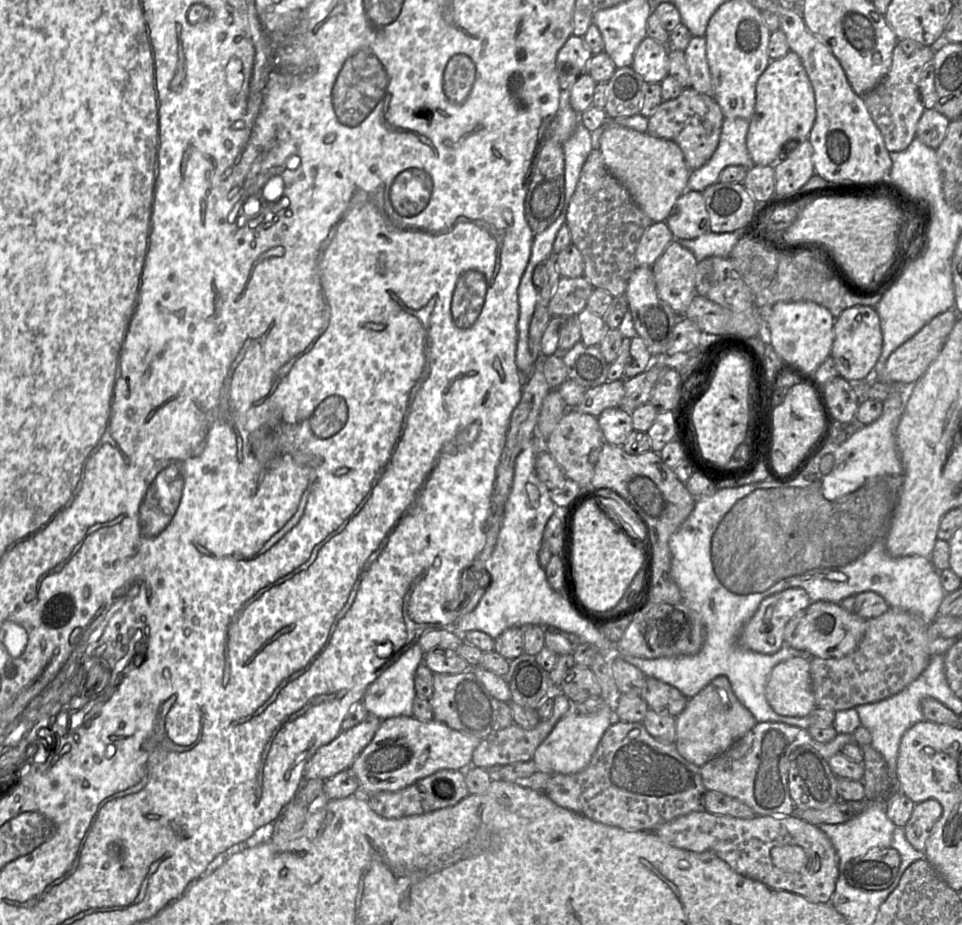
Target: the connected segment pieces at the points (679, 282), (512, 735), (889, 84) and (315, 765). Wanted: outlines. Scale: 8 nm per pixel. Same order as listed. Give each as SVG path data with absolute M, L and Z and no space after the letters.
M673 240L651 266L660 298L680 316L696 295L697 263L691 251Z
M554 691L553 694L554 705L552 714L548 719L540 720L538 725L531 730L525 730L513 723L504 729L491 733L488 737L481 740L474 750L471 765L491 771L508 764L532 760L536 749L550 734L556 723L573 709L573 704L562 692Z
M896 44L889 72L873 90L863 96L867 109L882 134L888 152L905 150L916 137L918 121L925 111L920 100L918 82L925 66L932 63L934 52L932 47L920 47L913 54L907 55Z
M368 714L359 724L342 730L330 743L321 746L307 763L304 780L332 778L351 767L355 759L371 742L382 720Z

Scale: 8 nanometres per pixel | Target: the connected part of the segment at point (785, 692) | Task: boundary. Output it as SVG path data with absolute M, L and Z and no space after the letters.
M790 658L776 665L768 678L765 696L773 711L781 716L809 716L816 707L810 658Z

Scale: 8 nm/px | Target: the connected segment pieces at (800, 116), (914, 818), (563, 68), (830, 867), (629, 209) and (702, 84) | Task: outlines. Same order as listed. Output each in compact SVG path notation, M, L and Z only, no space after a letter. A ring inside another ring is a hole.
M788 51L783 57L770 61L756 84L756 105L749 119L746 145L753 165L774 165L788 141L808 139L816 118L813 87L800 57Z
M935 799L915 804L911 817L903 829L906 839L916 850L924 852L933 825L941 815L942 806Z
M571 35L560 48L556 66L559 86L564 93L568 92L580 75L587 72L587 64L592 56L581 36Z
M696 811L667 822L654 832L671 846L682 850L696 853L712 851L737 874L762 882L771 889L800 895L813 903L829 903L839 876L839 859L830 839L818 826L800 819L796 814L790 816L755 816L750 819L741 819L707 811ZM781 846L801 847L806 857L805 866L793 873L784 872L775 867L771 859L771 851L773 848Z
M592 149L583 164L564 223L569 229L571 243L582 255L584 262L583 276L594 288L603 289L613 297L624 295L628 280L636 268L636 247L644 231L653 222L635 203L627 189L610 174L599 149Z
M692 36L684 50L689 71L689 86L699 93L712 95L712 80L706 59L705 37Z

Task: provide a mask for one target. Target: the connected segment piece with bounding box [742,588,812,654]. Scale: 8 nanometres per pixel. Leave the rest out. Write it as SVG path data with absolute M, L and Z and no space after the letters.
M788 588L760 603L742 630L742 644L760 654L774 654L784 645L787 623L812 601L802 588Z

